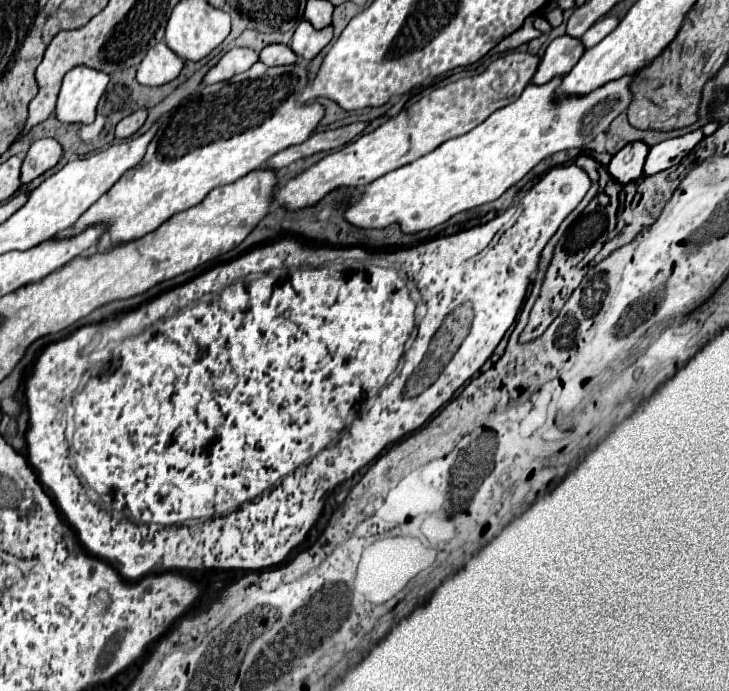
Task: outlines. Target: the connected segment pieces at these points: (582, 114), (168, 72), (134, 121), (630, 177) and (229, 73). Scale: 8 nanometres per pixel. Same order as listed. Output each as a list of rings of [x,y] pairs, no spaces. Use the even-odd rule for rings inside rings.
[[[561,77],[545,85],[527,85],[517,101],[497,109],[469,133],[445,141],[435,151],[367,185],[361,199],[345,209],[343,219],[361,229],[385,229],[391,223],[399,223],[405,235],[415,235],[445,223],[457,213],[495,201],[519,183],[541,159],[559,151],[585,149],[619,113],[627,111],[631,103],[631,81],[633,77],[621,77],[585,97],[557,103],[551,99]]]
[[[163,41],[151,47],[137,69],[137,81],[145,87],[159,87],[179,77],[183,59],[177,57]]]
[[[139,109],[139,111],[131,113],[129,117],[121,119],[117,123],[117,129],[115,129],[115,139],[127,139],[127,137],[131,137],[145,123],[145,119],[147,119],[147,111],[145,109]]]
[[[641,141],[625,145],[617,155],[613,155],[607,171],[617,183],[631,183],[643,175],[643,163],[649,147]]]
[[[241,47],[241,49],[231,49],[227,51],[221,61],[205,75],[203,83],[205,85],[211,85],[211,83],[219,83],[223,79],[231,79],[233,75],[239,75],[247,69],[251,69],[255,63],[259,61],[259,53],[253,51],[253,49],[247,49],[247,47]]]

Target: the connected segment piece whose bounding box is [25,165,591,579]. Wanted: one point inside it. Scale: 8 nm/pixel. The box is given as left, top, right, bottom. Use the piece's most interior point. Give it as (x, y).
(238, 439)

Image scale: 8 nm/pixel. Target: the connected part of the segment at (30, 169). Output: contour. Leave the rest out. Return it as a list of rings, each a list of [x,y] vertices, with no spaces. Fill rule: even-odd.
[[[39,139],[31,145],[23,167],[21,167],[21,181],[27,185],[45,171],[53,169],[59,159],[63,157],[63,149],[55,139]]]

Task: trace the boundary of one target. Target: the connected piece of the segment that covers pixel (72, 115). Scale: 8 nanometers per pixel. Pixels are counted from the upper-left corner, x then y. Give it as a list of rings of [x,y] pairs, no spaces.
[[[89,67],[71,69],[61,85],[61,93],[55,107],[55,119],[61,123],[83,123],[95,121],[97,103],[109,83],[109,75]]]

